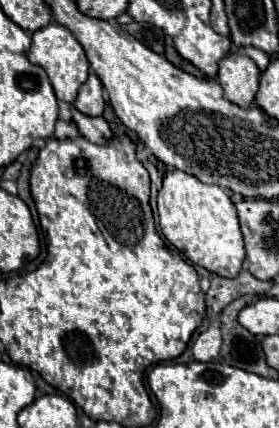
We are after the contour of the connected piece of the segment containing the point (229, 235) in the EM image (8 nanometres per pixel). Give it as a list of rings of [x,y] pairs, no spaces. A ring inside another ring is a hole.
[[[182,170],[168,172],[164,176],[164,186],[158,192],[158,224],[168,242],[174,244],[192,264],[222,278],[236,278],[242,270],[244,244],[236,208],[220,186],[204,184]]]

